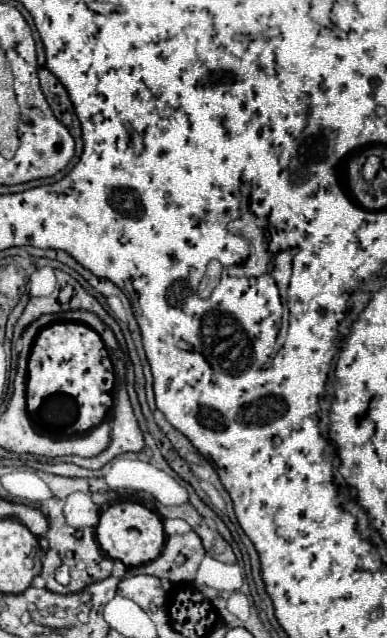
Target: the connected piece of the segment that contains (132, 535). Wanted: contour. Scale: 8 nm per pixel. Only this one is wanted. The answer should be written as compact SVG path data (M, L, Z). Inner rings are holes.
M116 501L110 505L102 515L100 523L96 527L96 537L102 547L102 551L114 559L122 561L126 567L144 565L152 559L156 559L164 547L164 531L162 531L162 519L146 509L144 505L136 501Z

